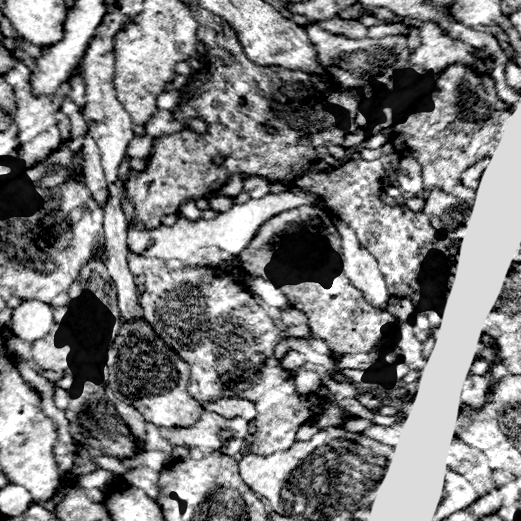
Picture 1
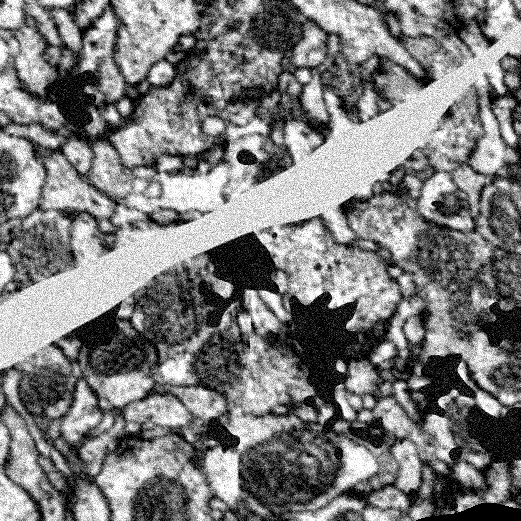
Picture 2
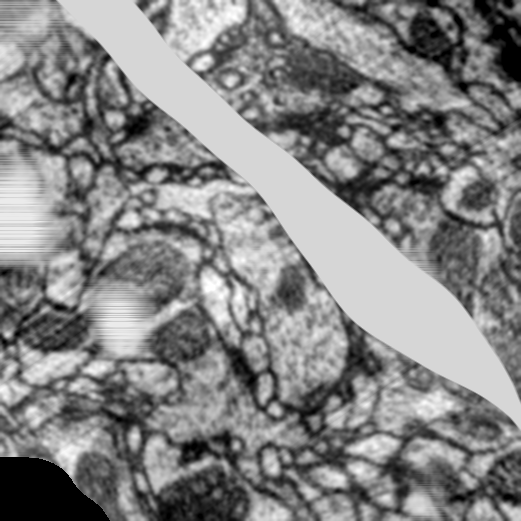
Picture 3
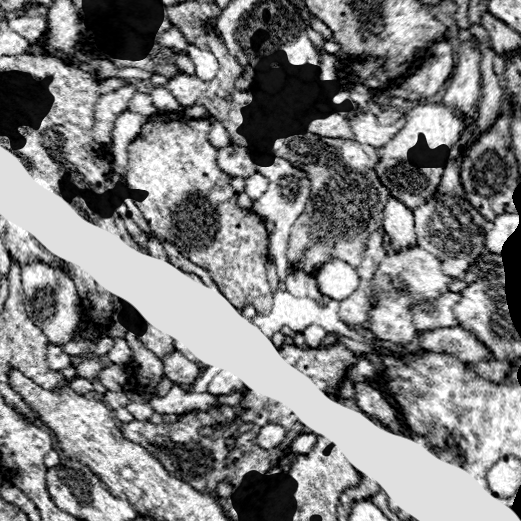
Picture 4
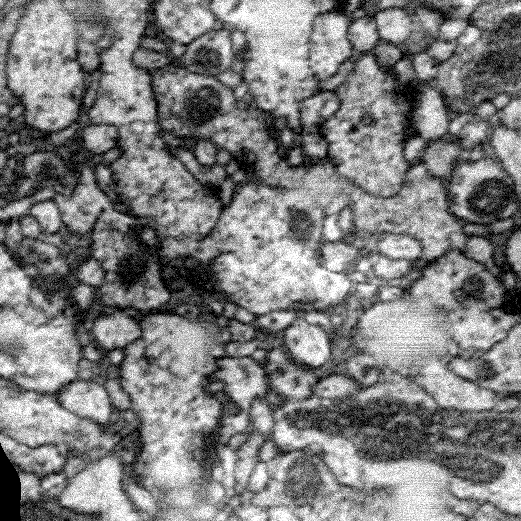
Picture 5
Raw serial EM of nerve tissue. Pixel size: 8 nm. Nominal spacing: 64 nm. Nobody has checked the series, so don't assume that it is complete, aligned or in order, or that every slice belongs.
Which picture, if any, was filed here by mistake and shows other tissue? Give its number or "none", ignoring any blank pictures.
5

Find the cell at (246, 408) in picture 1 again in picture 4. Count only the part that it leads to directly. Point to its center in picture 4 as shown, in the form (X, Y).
(332, 124)

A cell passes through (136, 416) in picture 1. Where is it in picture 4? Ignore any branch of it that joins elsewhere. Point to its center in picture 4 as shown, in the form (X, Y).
(465, 86)

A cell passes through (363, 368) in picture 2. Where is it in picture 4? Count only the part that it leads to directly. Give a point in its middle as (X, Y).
(348, 199)

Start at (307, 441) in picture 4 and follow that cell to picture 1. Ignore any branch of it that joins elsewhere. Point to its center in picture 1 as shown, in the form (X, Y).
(168, 102)

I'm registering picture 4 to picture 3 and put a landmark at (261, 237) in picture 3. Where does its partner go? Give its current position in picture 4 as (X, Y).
(234, 268)

